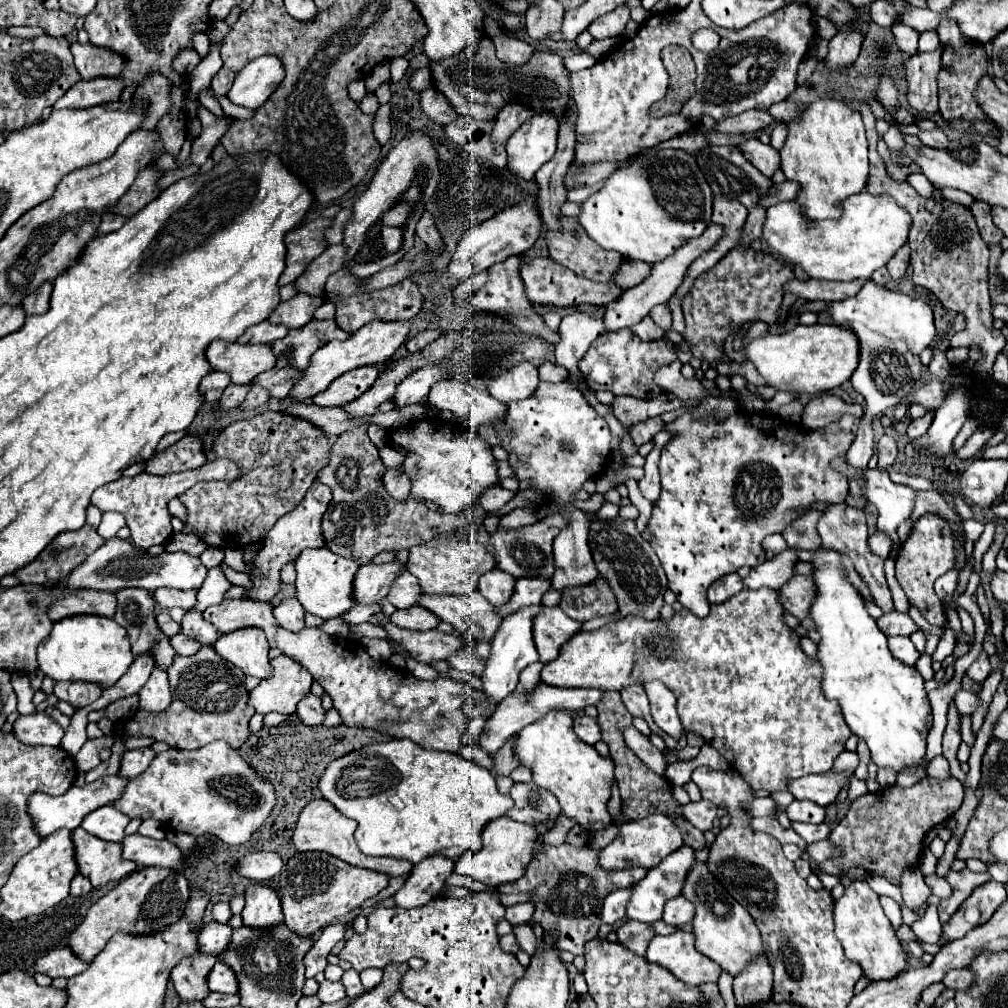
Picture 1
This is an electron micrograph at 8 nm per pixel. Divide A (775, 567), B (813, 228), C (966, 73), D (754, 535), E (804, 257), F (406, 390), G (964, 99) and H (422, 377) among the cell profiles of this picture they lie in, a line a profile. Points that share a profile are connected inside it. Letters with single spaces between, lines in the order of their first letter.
A
B E
C G
D
F H

